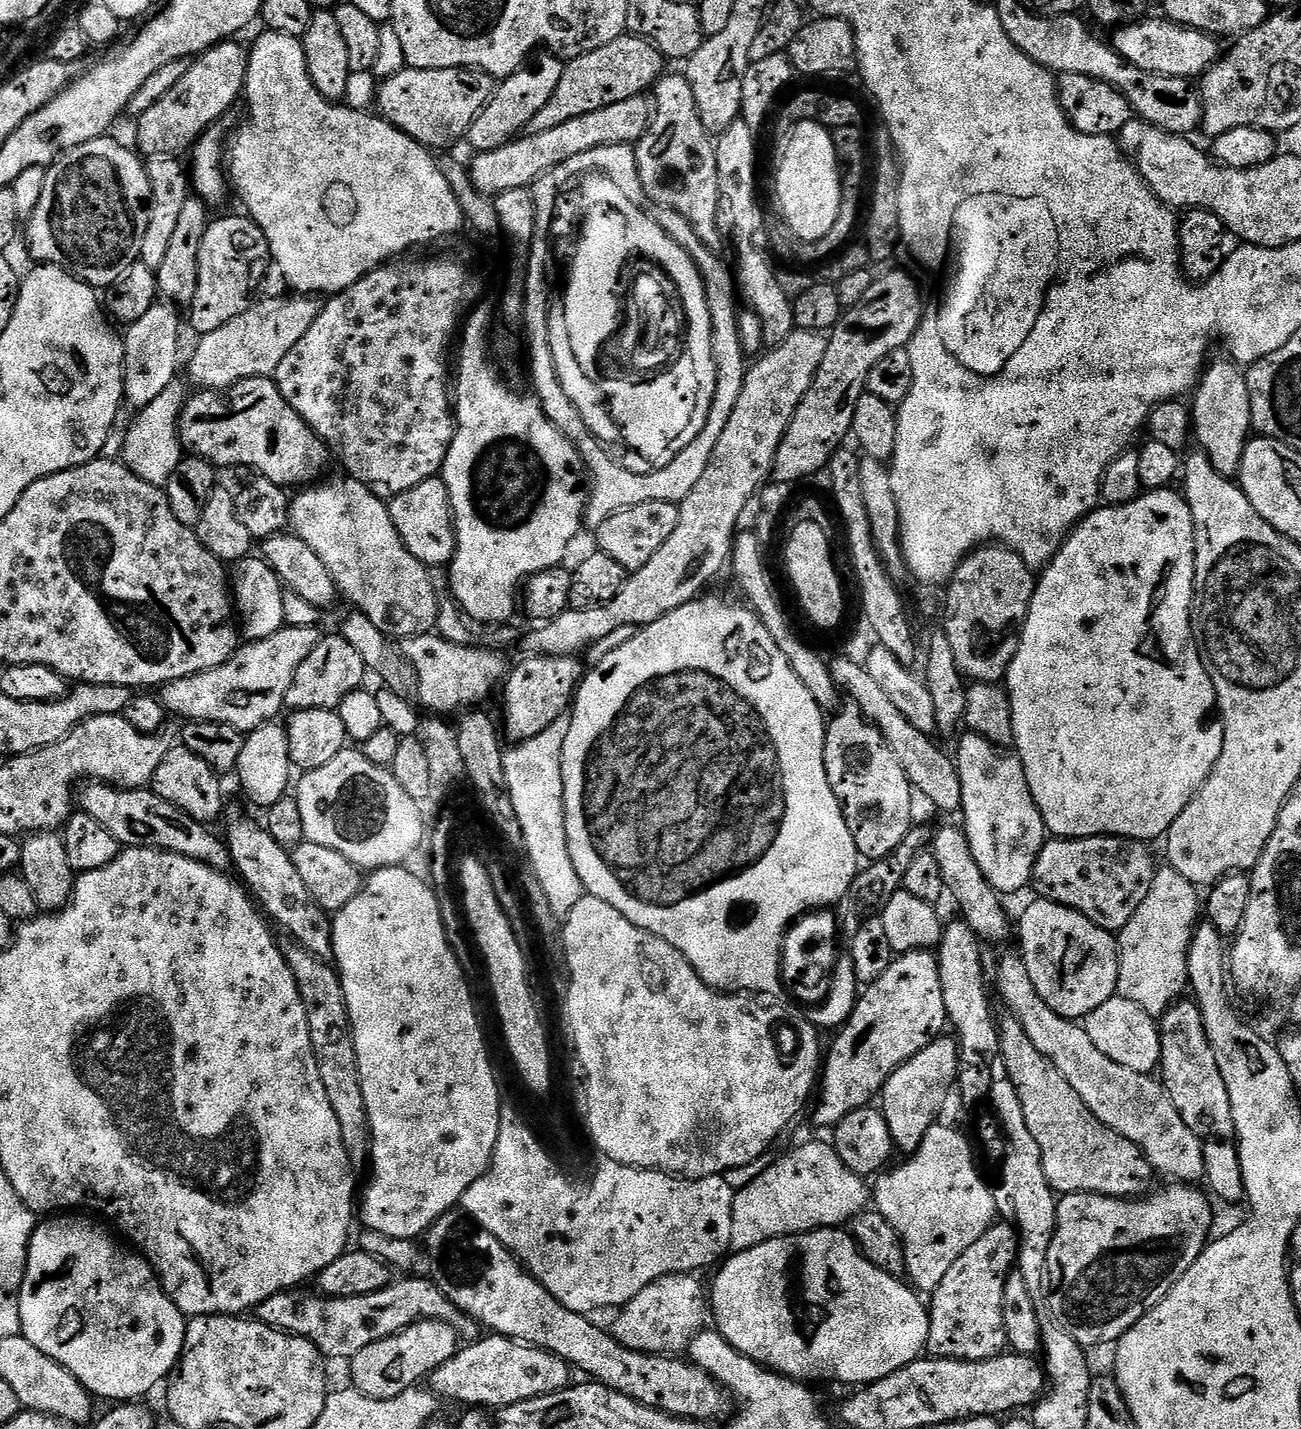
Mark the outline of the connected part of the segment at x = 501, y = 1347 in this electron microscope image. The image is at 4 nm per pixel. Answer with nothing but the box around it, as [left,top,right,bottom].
[430,1334,570,1410]

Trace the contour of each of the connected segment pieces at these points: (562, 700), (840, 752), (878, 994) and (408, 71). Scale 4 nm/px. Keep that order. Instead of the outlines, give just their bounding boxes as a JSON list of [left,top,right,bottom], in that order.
[[502,654,586,742],[824,706,914,862],[815,952,948,1129],[375,67,497,150]]

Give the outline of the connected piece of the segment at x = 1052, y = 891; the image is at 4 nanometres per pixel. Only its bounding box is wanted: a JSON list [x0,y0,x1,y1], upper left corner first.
[1031,836,1158,934]

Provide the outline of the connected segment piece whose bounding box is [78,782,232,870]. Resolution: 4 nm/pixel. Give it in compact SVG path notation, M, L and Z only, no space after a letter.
M88 782L79 789L78 808L106 826L124 848L161 848L164 852L182 854L211 868L232 868L227 843L221 837L219 840L209 825L190 818L190 814L178 810L178 806L166 802L166 798L158 798L151 787L116 788L113 784Z

